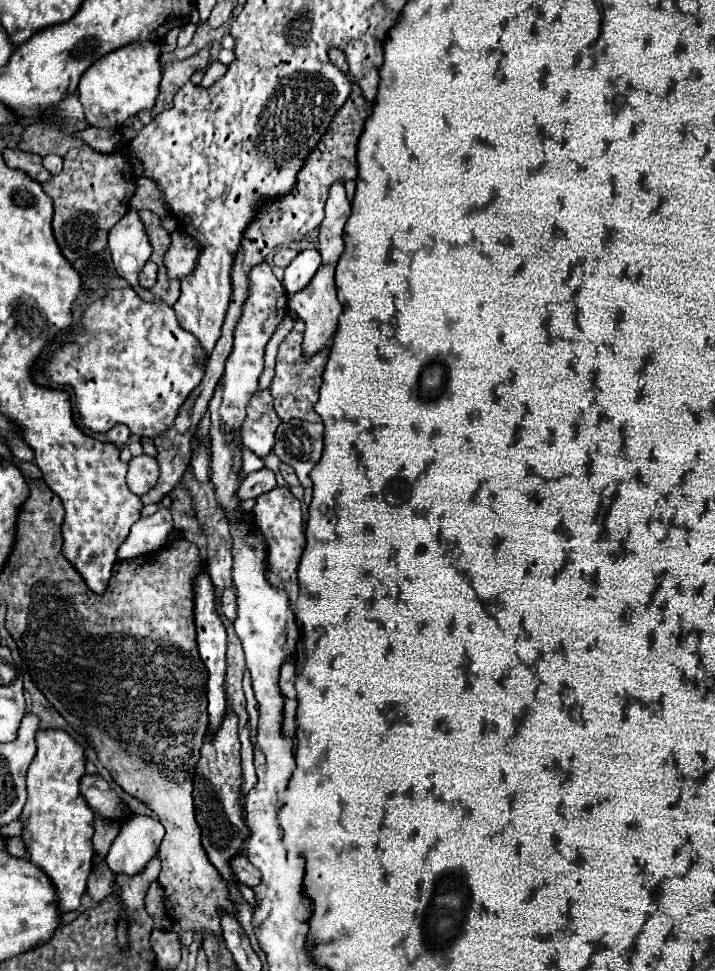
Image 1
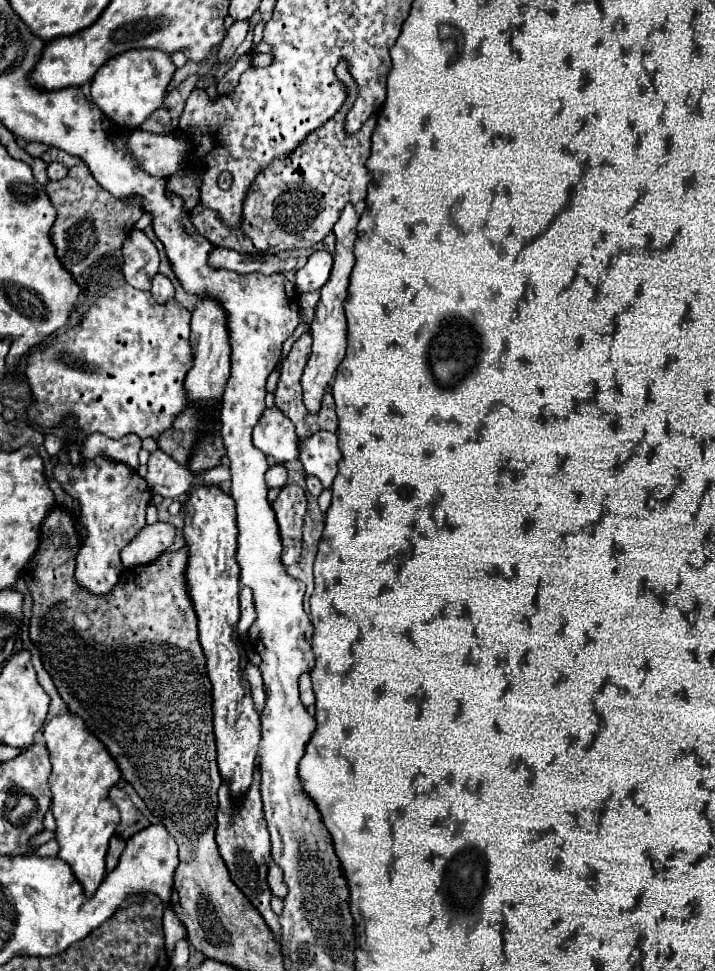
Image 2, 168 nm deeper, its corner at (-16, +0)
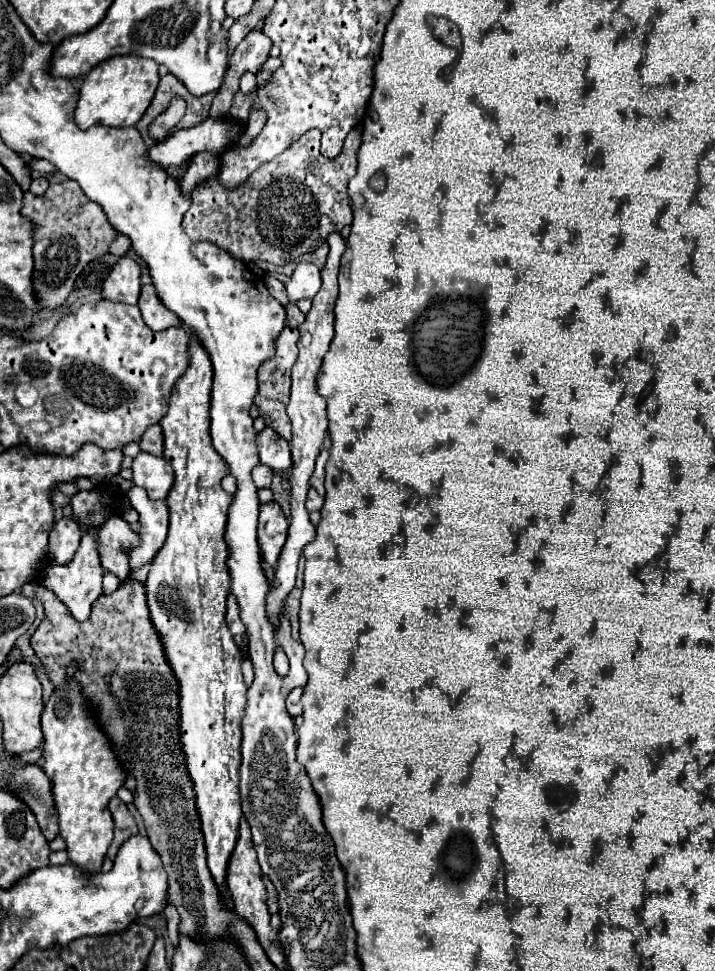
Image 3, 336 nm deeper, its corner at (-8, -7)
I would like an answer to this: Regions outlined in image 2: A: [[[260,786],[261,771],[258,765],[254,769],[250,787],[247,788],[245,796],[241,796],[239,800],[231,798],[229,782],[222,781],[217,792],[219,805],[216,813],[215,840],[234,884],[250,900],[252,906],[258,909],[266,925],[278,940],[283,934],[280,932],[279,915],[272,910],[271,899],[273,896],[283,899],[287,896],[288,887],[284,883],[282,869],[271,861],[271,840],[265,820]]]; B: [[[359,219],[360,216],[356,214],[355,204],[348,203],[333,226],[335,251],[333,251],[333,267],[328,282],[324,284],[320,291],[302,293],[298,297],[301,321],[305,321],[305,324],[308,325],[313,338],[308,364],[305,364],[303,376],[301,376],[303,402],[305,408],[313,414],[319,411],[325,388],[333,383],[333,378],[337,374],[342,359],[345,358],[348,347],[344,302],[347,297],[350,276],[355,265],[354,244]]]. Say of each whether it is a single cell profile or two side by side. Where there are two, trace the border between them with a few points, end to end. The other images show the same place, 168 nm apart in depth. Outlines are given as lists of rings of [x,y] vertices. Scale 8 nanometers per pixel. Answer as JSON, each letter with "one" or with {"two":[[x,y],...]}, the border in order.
{"A":{"two":[[270,860],[266,872],[266,882],[273,895]]},"B":{"two":[[319,291],[320,295],[314,308],[310,327]]}}

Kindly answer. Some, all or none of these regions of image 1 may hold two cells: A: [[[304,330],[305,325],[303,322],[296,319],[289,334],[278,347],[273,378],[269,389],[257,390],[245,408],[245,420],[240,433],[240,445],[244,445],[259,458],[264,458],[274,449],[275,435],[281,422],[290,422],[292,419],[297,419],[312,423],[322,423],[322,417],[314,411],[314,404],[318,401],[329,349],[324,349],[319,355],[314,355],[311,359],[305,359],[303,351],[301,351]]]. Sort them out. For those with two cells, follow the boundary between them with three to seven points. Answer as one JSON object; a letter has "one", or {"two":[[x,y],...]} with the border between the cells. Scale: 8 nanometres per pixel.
{"A":{"two":[[269,389],[273,410],[281,421]]}}

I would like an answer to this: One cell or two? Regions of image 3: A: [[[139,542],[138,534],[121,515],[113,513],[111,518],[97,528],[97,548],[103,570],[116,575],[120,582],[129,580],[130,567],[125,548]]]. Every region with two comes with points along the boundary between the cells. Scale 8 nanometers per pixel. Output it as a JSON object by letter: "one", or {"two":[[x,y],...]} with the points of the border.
{"A":"one"}

